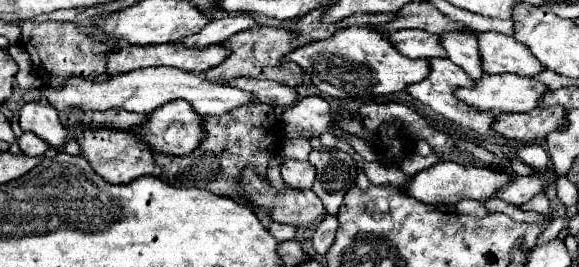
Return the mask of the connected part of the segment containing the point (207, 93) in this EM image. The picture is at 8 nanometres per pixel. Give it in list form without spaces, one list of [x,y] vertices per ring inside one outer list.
[[[158,66],[158,68],[140,68],[140,70],[132,70],[126,74],[116,74],[104,82],[92,82],[92,80],[80,80],[80,78],[72,78],[64,84],[62,90],[54,90],[48,86],[48,90],[44,92],[46,100],[62,110],[74,106],[74,108],[82,108],[86,110],[108,110],[108,108],[124,108],[128,112],[154,112],[156,108],[172,102],[172,100],[188,100],[192,104],[192,108],[196,112],[200,112],[200,116],[222,116],[232,112],[238,106],[246,106],[254,102],[254,94],[244,92],[240,88],[232,88],[228,84],[214,84],[204,80],[200,74],[194,72],[184,72],[178,68],[168,68],[168,66]]]

